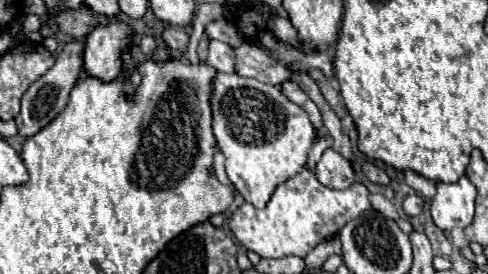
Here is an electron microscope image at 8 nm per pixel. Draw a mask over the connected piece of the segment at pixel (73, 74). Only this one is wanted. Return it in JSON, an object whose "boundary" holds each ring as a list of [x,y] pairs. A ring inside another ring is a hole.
{"boundary":[[[69,42],[63,52],[57,56],[55,66],[39,80],[35,80],[27,94],[23,96],[21,102],[21,120],[23,120],[23,136],[33,136],[39,130],[43,130],[47,124],[51,124],[67,106],[69,102],[69,94],[73,90],[73,86],[77,84],[79,78],[79,68],[81,68],[81,44],[79,42]]]}

